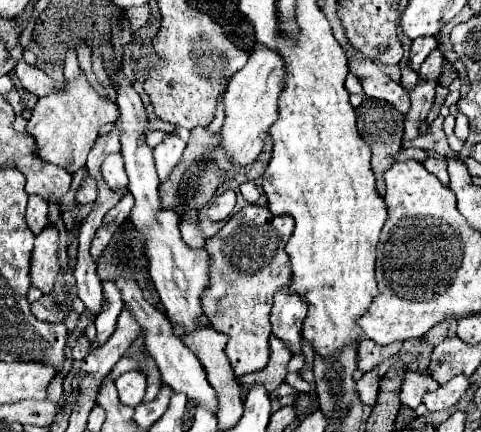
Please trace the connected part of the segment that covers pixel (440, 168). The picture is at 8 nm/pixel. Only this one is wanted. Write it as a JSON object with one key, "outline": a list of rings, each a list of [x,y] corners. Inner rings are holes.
{"outline":[[[442,156],[438,158],[426,158],[424,162],[424,168],[430,170],[442,184],[448,184],[448,172],[446,172],[446,160]]]}

